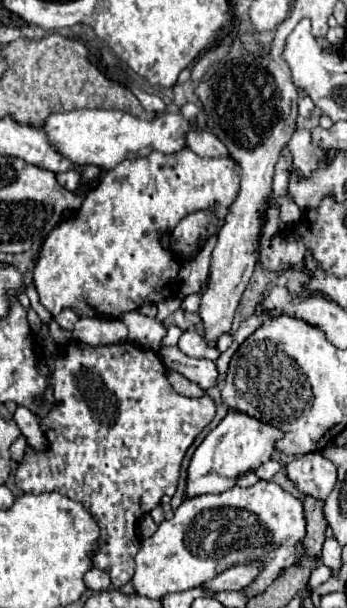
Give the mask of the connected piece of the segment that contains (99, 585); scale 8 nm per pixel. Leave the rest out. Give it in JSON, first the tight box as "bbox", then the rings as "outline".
{"bbox":[84,569,110,591],"outline":[[[90,569],[84,575],[84,583],[92,591],[106,591],[110,587],[110,575],[104,573],[102,569]]]}

